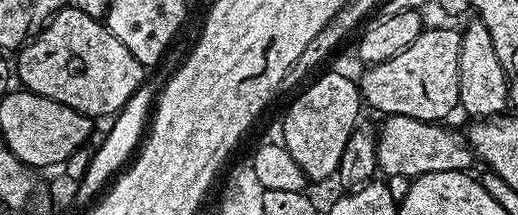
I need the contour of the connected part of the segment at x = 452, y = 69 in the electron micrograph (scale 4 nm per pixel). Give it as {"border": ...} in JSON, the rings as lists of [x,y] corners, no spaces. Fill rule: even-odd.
{"border":[[[425,28],[394,59],[386,59],[377,65],[367,66],[358,77],[358,88],[363,104],[377,109],[380,115],[406,115],[419,121],[443,122],[460,103],[458,83],[458,55],[460,33],[452,29]]]}

